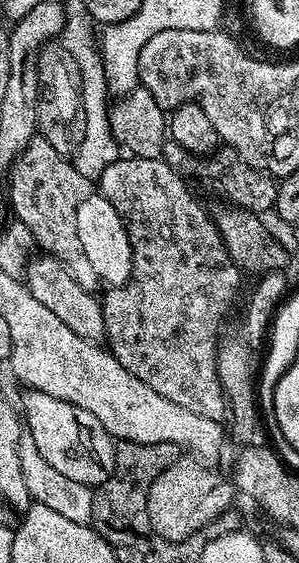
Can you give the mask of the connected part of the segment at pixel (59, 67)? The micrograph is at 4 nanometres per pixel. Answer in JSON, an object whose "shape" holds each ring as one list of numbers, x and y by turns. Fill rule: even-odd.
{"shape":[[51,41,40,53,38,62,38,130,41,138,56,149,56,153,73,156,84,137,84,113,82,112,82,86,80,85,80,65,72,58,72,53,62,47,61,42]]}

